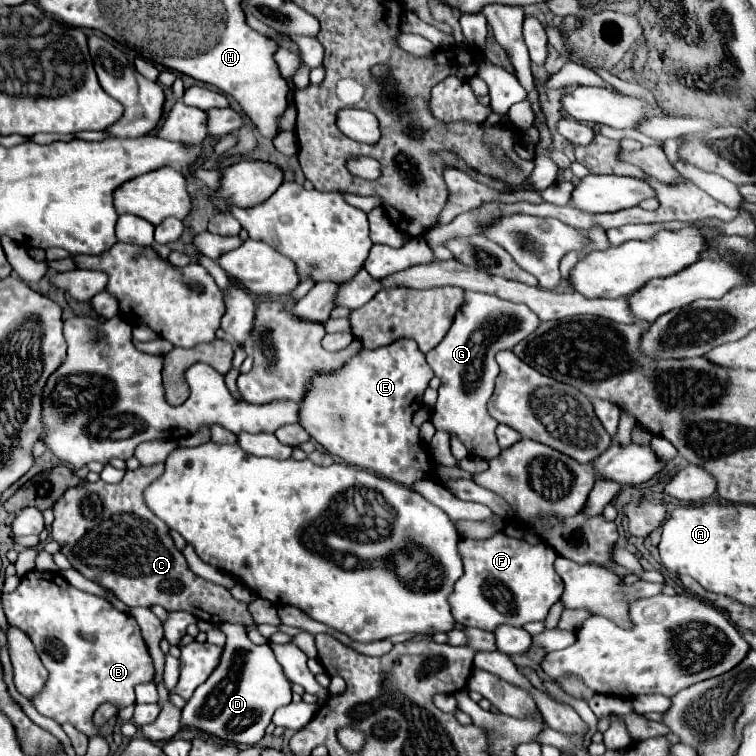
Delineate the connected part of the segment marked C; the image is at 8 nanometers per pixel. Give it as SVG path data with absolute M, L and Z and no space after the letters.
M156 464L126 472L124 480L118 484L98 480L94 484L86 482L84 486L66 490L66 494L52 508L56 516L50 532L52 540L62 546L60 552L70 560L72 568L76 568L88 580L98 582L114 592L130 608L150 608L158 604L168 612L190 612L198 620L218 616L218 624L252 622L248 604L234 600L232 612L230 590L196 576L188 568L184 554L174 546L166 522L162 522L146 506L144 490L158 480L162 472L164 464Z

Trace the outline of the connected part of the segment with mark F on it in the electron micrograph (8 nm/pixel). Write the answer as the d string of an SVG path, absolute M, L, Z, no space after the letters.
M496 534L488 540L460 540L464 574L450 594L452 614L466 628L494 630L500 624L524 626L526 622L544 620L548 610L564 592L562 578L554 570L556 552L548 544L530 546L524 540Z

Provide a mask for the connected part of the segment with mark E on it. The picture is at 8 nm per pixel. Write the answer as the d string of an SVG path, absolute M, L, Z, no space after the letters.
M410 338L376 350L362 350L336 374L314 380L310 394L302 402L300 426L332 456L340 456L356 468L370 470L404 486L434 478L430 450L412 424L412 414L422 408L422 396L432 376L426 356Z

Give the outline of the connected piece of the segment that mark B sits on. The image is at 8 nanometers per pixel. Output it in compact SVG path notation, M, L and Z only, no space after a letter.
M32 570L24 574L20 586L12 594L4 594L4 614L8 624L20 628L32 640L36 652L40 654L40 660L50 672L46 688L38 694L38 698L32 700L34 708L42 716L48 716L58 724L74 724L88 738L98 735L98 728L93 724L92 717L102 702L114 702L120 708L134 704L134 688L154 678L152 656L140 636L136 620L130 614L116 610L104 598L74 588L58 572Z

